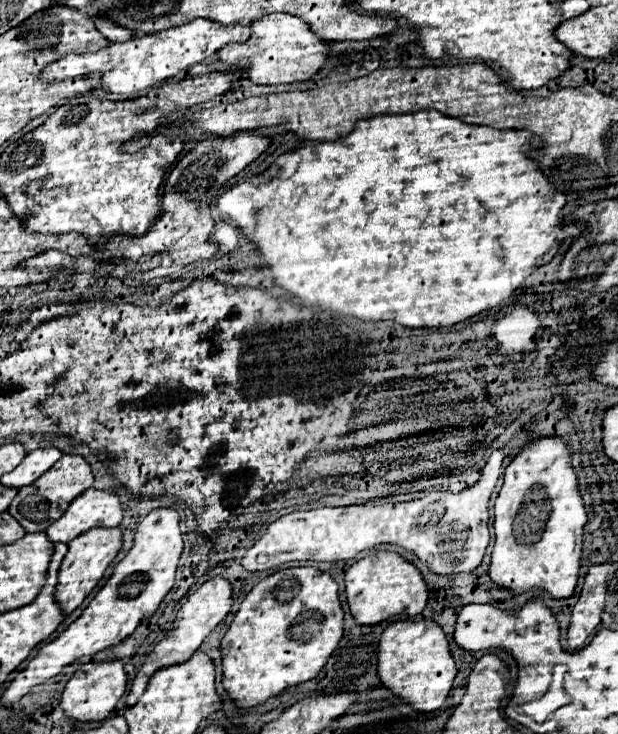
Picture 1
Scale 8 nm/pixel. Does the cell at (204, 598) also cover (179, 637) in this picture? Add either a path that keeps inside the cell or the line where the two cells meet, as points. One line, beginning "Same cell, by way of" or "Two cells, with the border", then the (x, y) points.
Same cell, by way of (197, 619)

